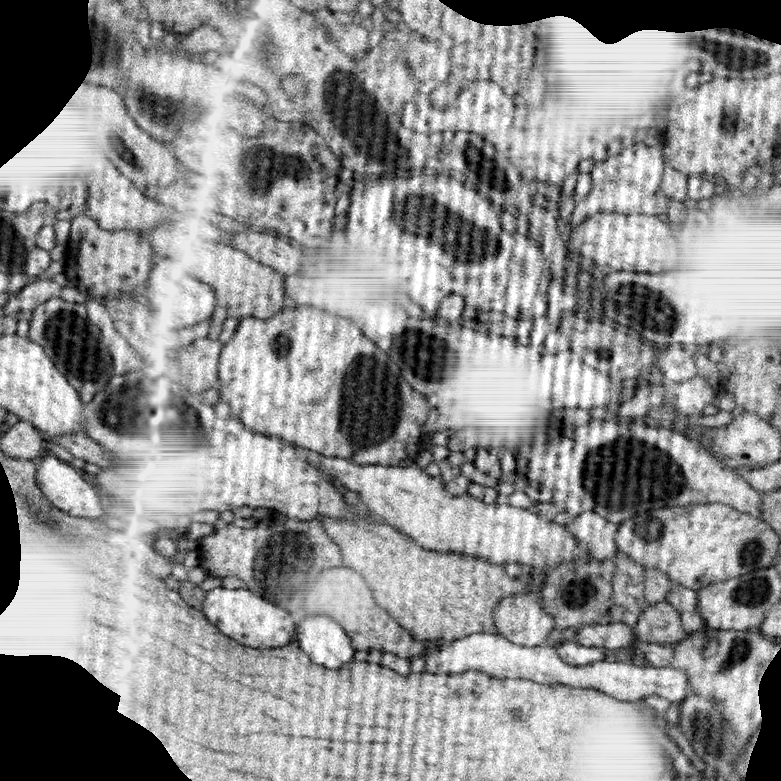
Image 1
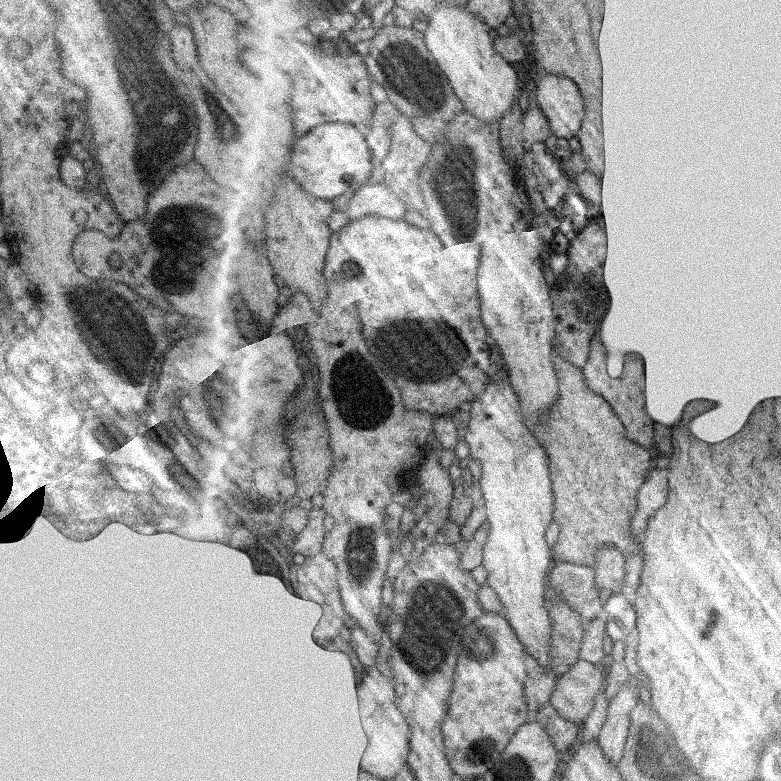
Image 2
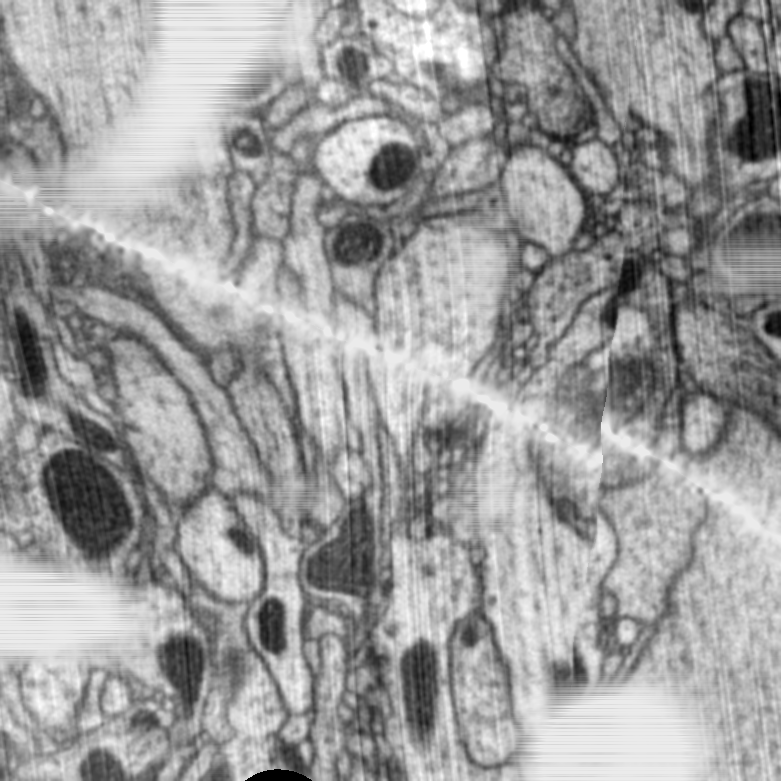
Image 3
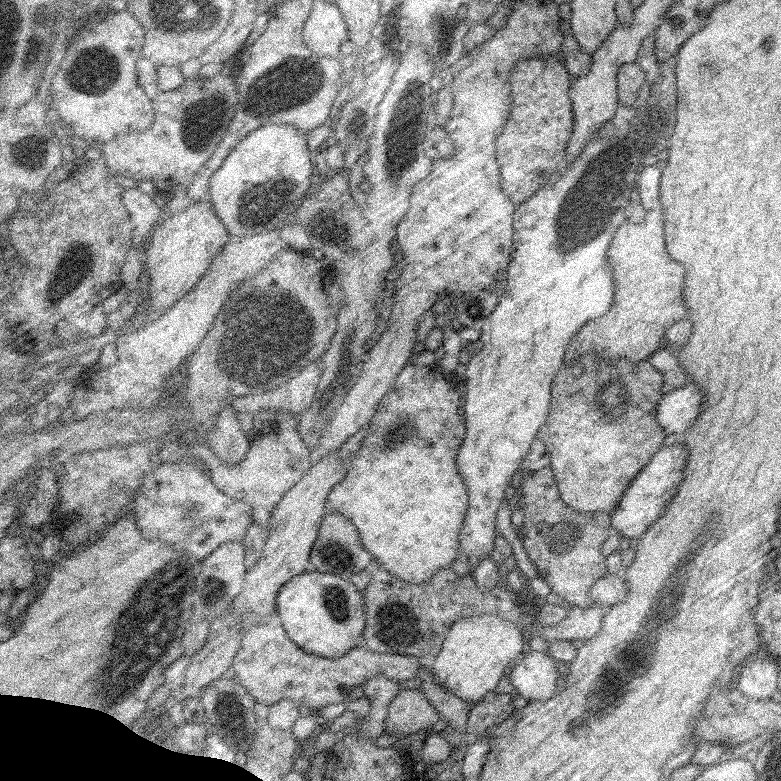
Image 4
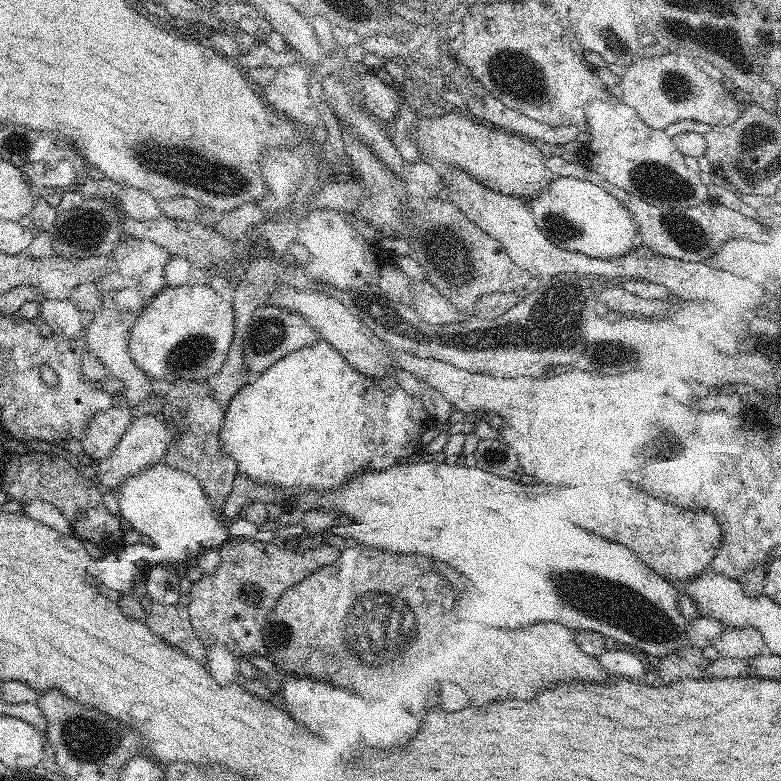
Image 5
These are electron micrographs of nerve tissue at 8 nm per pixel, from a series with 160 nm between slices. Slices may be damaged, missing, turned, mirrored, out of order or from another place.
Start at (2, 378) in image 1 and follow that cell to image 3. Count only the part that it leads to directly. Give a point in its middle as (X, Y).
(547, 207)

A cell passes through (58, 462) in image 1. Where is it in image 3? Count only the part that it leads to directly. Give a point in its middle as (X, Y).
(596, 168)

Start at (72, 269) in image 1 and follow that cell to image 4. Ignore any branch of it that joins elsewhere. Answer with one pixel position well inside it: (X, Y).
(271, 667)

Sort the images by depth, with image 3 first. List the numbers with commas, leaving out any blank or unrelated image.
3, 5, 4, 2, 1

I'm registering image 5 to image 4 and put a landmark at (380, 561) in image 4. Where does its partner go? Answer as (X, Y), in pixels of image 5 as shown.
(249, 388)

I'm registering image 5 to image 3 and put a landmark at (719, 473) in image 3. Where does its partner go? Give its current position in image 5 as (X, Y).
(450, 759)

